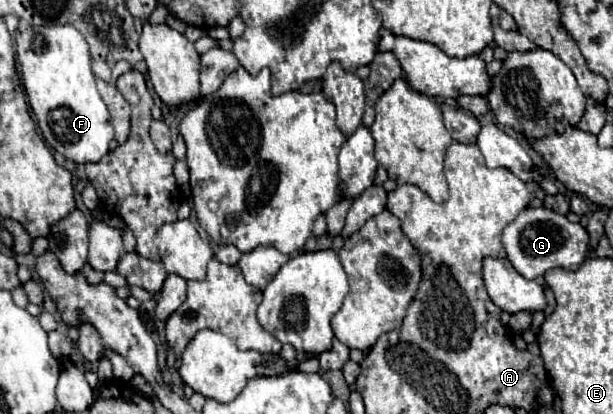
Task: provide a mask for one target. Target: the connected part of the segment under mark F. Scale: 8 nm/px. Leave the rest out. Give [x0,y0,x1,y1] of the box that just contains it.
[17,24,113,164]

